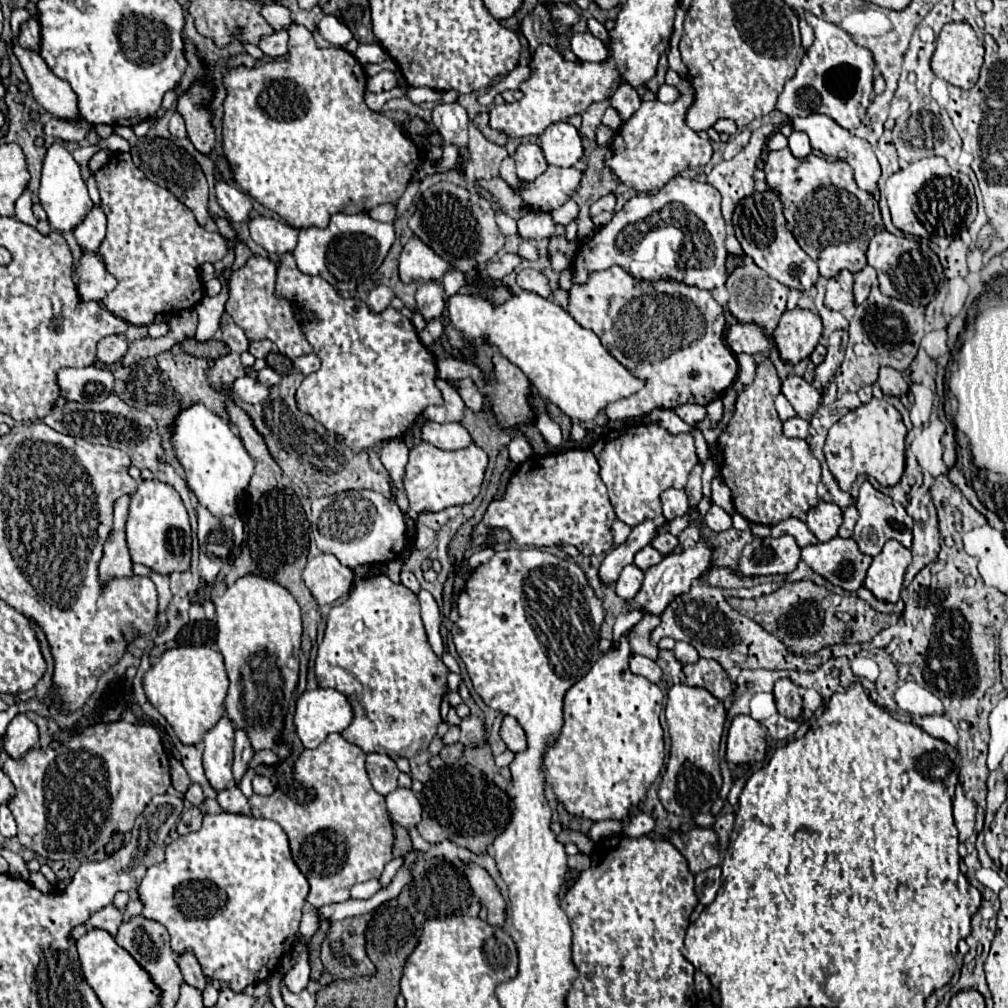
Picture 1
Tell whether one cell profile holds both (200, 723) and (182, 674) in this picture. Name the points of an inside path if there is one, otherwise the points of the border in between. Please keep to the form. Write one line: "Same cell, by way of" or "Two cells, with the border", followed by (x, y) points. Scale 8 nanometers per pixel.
Same cell, by way of (200, 716), (196, 708)

